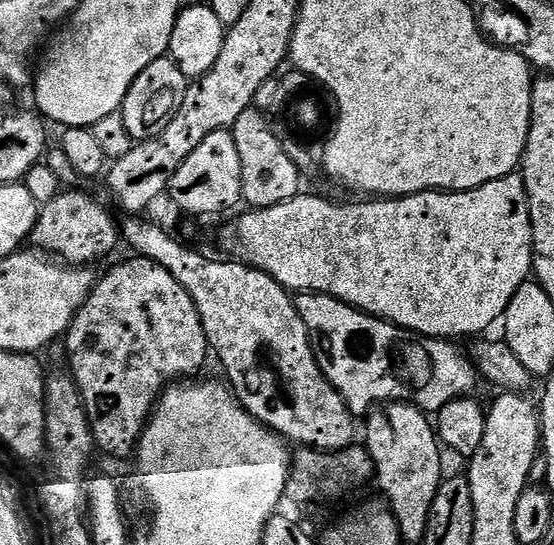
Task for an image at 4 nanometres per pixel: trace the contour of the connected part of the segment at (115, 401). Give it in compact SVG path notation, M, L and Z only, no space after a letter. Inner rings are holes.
M135 256L130 259L113 265L104 276L100 275L96 279L94 288L92 288L91 293L87 296L87 301L81 305L79 312L73 318L73 322L67 327L65 333L65 341L67 340L67 360L71 363L71 370L69 372L76 386L79 388L84 409L87 411L88 422L91 424L94 447L99 452L108 452L111 456L127 457L130 457L134 453L141 434L147 426L147 421L150 420L151 413L155 405L159 402L159 397L163 395L168 385L178 381L180 378L194 377L191 375L194 372L202 370L207 356L209 360L209 349L207 339L205 338L205 330L201 326L201 318L197 314L197 306L193 306L193 298L189 298L189 294L185 294L185 286L181 286L181 282L177 282L177 278L173 278L173 274L169 274L169 270L157 266L152 260L146 260L143 256Z

